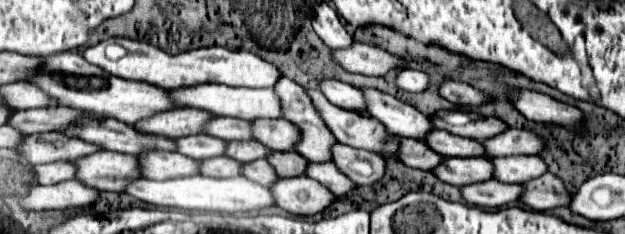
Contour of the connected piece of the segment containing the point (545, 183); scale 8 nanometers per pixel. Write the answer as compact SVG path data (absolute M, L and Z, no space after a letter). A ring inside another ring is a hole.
M549 172L521 186L523 186L523 192L517 200L537 212L545 212L557 206L567 206L571 200L567 190L563 188L563 182L557 176L551 176Z

